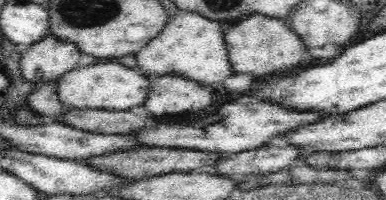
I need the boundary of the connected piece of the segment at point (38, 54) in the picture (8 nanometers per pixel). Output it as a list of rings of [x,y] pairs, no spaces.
[[[49,35],[22,54],[22,76],[29,82],[56,82],[65,72],[79,67],[81,55],[74,43],[60,41]]]

